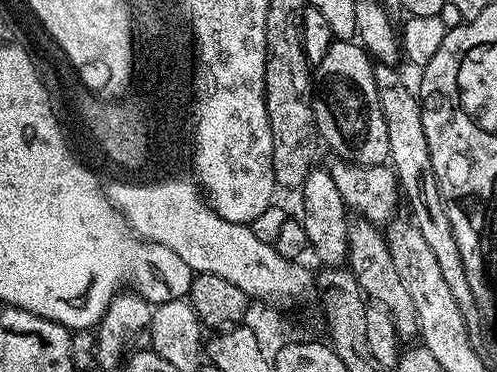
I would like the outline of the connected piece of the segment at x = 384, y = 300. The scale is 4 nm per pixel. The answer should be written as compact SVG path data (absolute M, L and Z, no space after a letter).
M354 217L348 221L349 248L347 249L347 266L355 279L358 280L360 290L372 301L384 307L396 324L396 332L400 343L411 344L418 339L419 325L417 324L417 310L401 276L394 267L392 254L388 250L384 233L366 218Z

